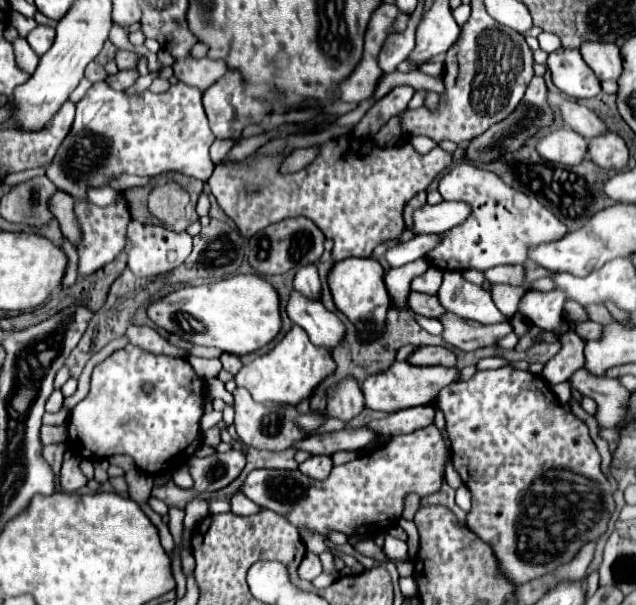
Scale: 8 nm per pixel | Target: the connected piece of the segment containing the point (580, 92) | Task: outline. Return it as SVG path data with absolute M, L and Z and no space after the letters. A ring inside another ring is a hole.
M560 48L548 56L552 82L570 98L594 98L600 94L600 80L586 66L578 50Z

